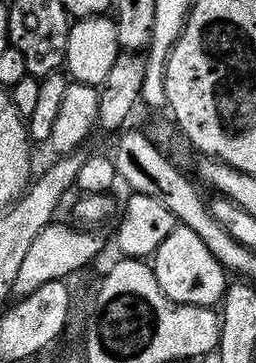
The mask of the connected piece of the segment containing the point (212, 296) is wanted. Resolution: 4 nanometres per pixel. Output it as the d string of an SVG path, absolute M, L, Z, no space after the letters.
M179 224L162 244L158 244L155 254L151 255L150 268L158 280L158 288L166 292L170 301L183 306L215 307L223 299L224 289L230 281L224 266L214 260L214 252L202 244L198 232L190 232L190 228Z

